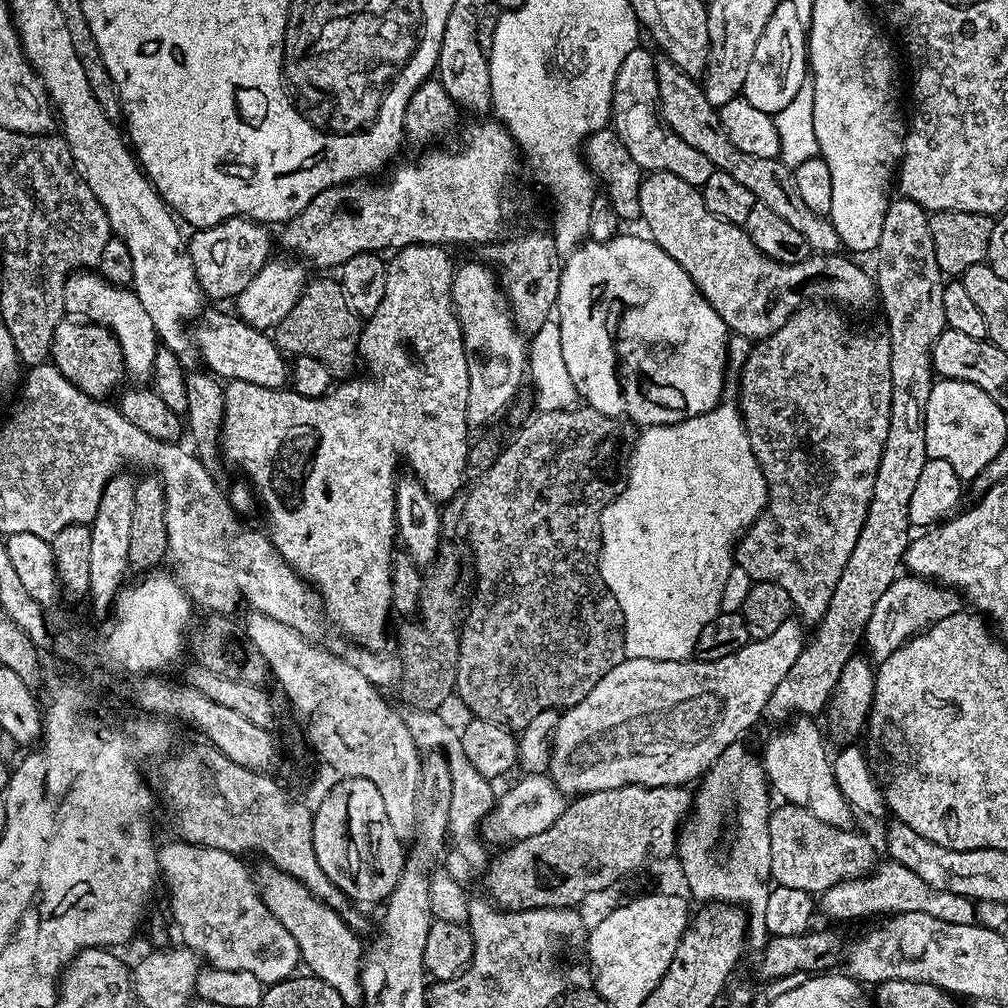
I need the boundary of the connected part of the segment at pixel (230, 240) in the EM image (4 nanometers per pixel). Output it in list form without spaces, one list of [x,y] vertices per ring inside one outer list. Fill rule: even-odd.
[[[235,216],[218,222],[209,228],[193,231],[186,240],[188,257],[194,266],[196,280],[200,283],[201,293],[212,300],[231,301],[266,266],[273,255],[274,236],[267,232],[265,225],[246,216]],[[272,252],[272,253],[271,253]]]

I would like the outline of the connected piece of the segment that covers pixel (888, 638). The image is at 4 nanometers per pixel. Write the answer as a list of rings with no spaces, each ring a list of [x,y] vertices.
[[[911,574],[901,575],[878,598],[878,606],[874,606],[874,614],[870,614],[868,626],[864,629],[863,643],[868,644],[871,659],[879,662],[890,658],[894,650],[898,650],[911,637],[925,631],[928,625],[937,624],[942,618],[950,618],[956,612],[961,611],[961,593],[955,588],[949,588],[943,584],[937,584],[935,580],[925,580],[923,576]]]

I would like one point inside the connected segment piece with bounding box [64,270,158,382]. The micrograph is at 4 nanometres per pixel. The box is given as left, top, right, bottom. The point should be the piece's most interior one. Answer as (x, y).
(87, 296)

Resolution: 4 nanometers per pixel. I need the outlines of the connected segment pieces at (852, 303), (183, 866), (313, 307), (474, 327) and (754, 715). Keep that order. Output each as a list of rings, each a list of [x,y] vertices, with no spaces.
[[[648,172],[641,179],[638,202],[640,203],[640,220],[648,227],[647,235],[659,248],[666,250],[666,254],[670,254],[670,258],[674,258],[674,262],[678,262],[682,270],[686,270],[686,274],[692,280],[693,288],[697,288],[706,298],[706,302],[714,306],[718,318],[722,318],[729,333],[759,342],[777,332],[786,319],[784,304],[780,299],[783,298],[787,288],[796,288],[803,280],[829,280],[832,283],[833,298],[838,303],[845,304],[845,306],[840,305],[845,309],[868,308],[871,304],[877,303],[878,293],[875,279],[869,273],[867,276],[854,261],[847,260],[847,258],[852,258],[847,255],[840,256],[841,254],[812,254],[807,260],[797,264],[783,264],[772,260],[766,254],[762,254],[758,246],[754,246],[754,242],[741,225],[718,218],[718,214],[711,212],[706,206],[701,189],[690,186],[690,182],[682,182],[682,178],[674,174]]]
[[[172,838],[169,844],[160,844],[158,848],[158,872],[162,877],[162,884],[168,887],[168,904],[172,907],[172,920],[176,923],[176,928],[180,931],[183,947],[191,948],[197,956],[203,958],[211,967],[221,968],[222,970],[246,970],[252,972],[254,978],[258,978],[265,986],[269,984],[277,984],[280,980],[286,980],[289,976],[297,971],[298,965],[301,963],[300,951],[298,950],[298,942],[294,942],[294,938],[290,938],[290,930],[286,930],[286,926],[282,926],[282,922],[278,922],[278,918],[274,918],[274,914],[270,914],[270,910],[266,910],[266,906],[262,902],[260,892],[256,888],[256,882],[253,873],[248,872],[248,868],[244,865],[245,861],[239,856],[230,854],[226,850],[214,850],[206,846],[198,846],[197,844],[187,844],[185,840]]]
[[[329,278],[329,280],[316,280],[313,284],[312,281],[305,283],[303,294],[298,298],[298,302],[294,302],[294,310],[290,310],[290,314],[286,314],[286,318],[282,318],[280,325],[274,329],[274,339],[281,352],[291,354],[293,357],[318,358],[318,362],[322,362],[322,366],[330,370],[333,378],[348,378],[357,371],[355,368],[358,368],[361,331],[361,317],[357,316],[356,311],[349,306],[348,295],[342,290],[340,281]]]
[[[487,263],[464,264],[455,269],[452,274],[452,307],[456,310],[456,317],[462,330],[464,349],[468,359],[468,373],[470,374],[470,398],[466,402],[466,418],[469,429],[476,430],[483,424],[491,422],[495,416],[504,412],[504,407],[516,396],[520,383],[525,383],[528,354],[526,340],[517,332],[516,324],[512,321],[512,314],[508,311],[508,301],[504,299],[498,276]]]
[[[789,618],[786,622],[782,622],[782,626],[778,626],[778,630],[774,630],[774,634],[770,634],[770,638],[749,640],[746,646],[742,646],[742,650],[738,650],[734,654],[726,654],[726,658],[717,660],[697,660],[695,658],[687,660],[623,659],[618,666],[614,666],[614,670],[610,670],[606,674],[606,678],[602,678],[602,682],[598,682],[598,686],[594,686],[594,690],[590,690],[590,694],[586,694],[586,698],[582,698],[582,702],[578,702],[572,708],[563,709],[556,733],[552,735],[552,753],[547,775],[551,776],[552,781],[559,786],[561,792],[572,798],[583,796],[586,792],[614,790],[618,786],[627,784],[637,784],[647,788],[657,788],[658,786],[674,788],[691,785],[691,780],[699,781],[710,765],[716,761],[718,754],[722,754],[722,750],[726,750],[726,746],[737,743],[743,737],[740,735],[750,731],[755,726],[756,719],[759,721],[763,717],[766,702],[770,702],[770,694],[774,694],[778,682],[782,682],[782,678],[786,678],[786,670],[790,670],[790,666],[794,666],[794,661],[798,658],[798,654],[802,654],[805,643],[805,625],[799,619]]]

